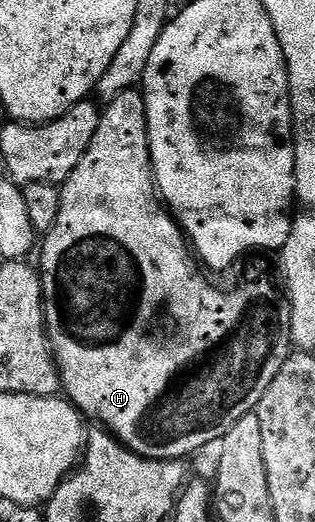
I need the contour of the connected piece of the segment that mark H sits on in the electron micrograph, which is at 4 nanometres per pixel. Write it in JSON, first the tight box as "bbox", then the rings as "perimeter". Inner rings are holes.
{"bbox":[37,89,293,461],"perimeter":[[[132,89],[119,93],[117,97],[113,97],[111,102],[102,108],[99,124],[97,125],[97,133],[93,133],[93,141],[91,148],[85,153],[85,157],[81,157],[81,161],[77,165],[77,169],[73,169],[73,173],[67,179],[66,183],[61,187],[61,213],[57,213],[57,225],[53,225],[53,229],[46,232],[44,241],[41,243],[41,250],[38,252],[39,263],[37,262],[37,270],[43,281],[43,323],[47,326],[47,342],[51,345],[51,354],[55,357],[56,366],[59,368],[59,377],[61,380],[62,390],[65,392],[66,398],[75,404],[88,420],[96,419],[100,428],[106,429],[115,436],[119,442],[124,443],[126,447],[133,453],[137,453],[146,459],[173,459],[176,461],[186,460],[186,455],[191,455],[194,451],[199,451],[202,447],[218,444],[225,433],[229,433],[229,429],[233,429],[233,425],[237,425],[237,421],[241,421],[241,417],[252,414],[258,408],[261,397],[265,397],[265,389],[269,389],[269,384],[273,382],[273,377],[277,377],[277,373],[281,373],[281,365],[285,365],[285,361],[293,353],[293,344],[291,341],[291,304],[287,302],[287,296],[282,290],[279,291],[266,279],[263,275],[255,275],[252,279],[247,279],[244,283],[239,283],[236,287],[227,287],[222,291],[219,287],[214,287],[205,274],[204,268],[201,266],[188,238],[183,234],[182,227],[175,222],[174,218],[169,214],[168,208],[162,199],[159,198],[159,192],[155,189],[155,175],[151,171],[151,146],[147,140],[147,110],[145,109],[145,101],[143,100],[143,92],[139,89]],[[163,307],[167,307],[167,315],[171,318],[171,323],[175,328],[162,339],[159,335],[150,335],[151,326],[155,323],[155,318],[162,313]]]}

